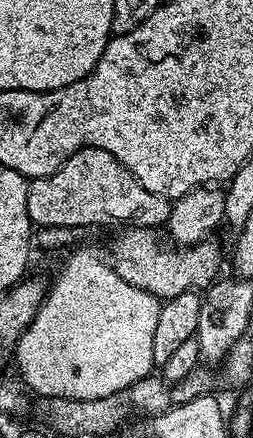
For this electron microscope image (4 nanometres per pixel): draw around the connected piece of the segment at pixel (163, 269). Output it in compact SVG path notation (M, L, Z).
M125 226L112 243L110 262L113 269L138 289L150 293L161 301L174 298L187 291L199 292L217 282L220 271L220 247L213 241L195 243L192 247L173 245L163 230L154 227Z

